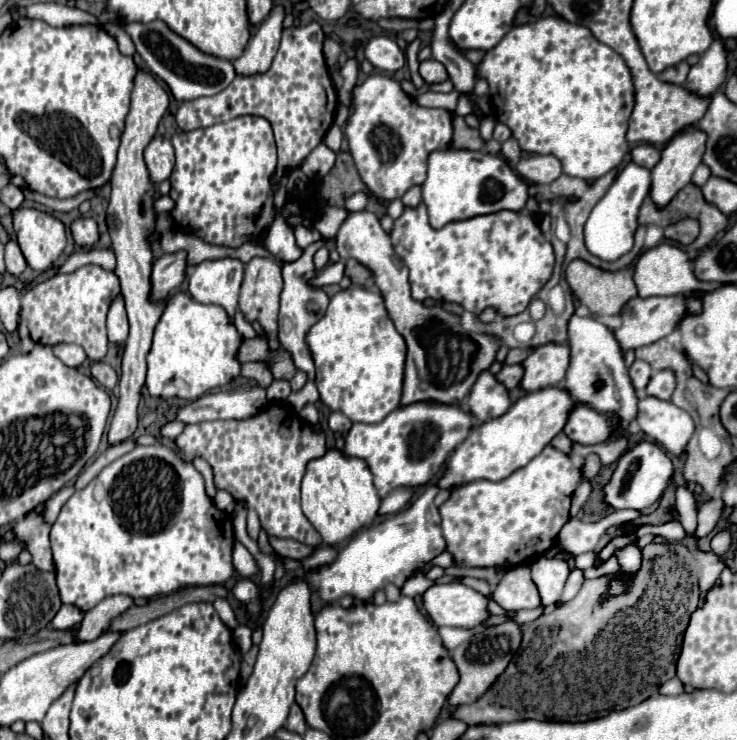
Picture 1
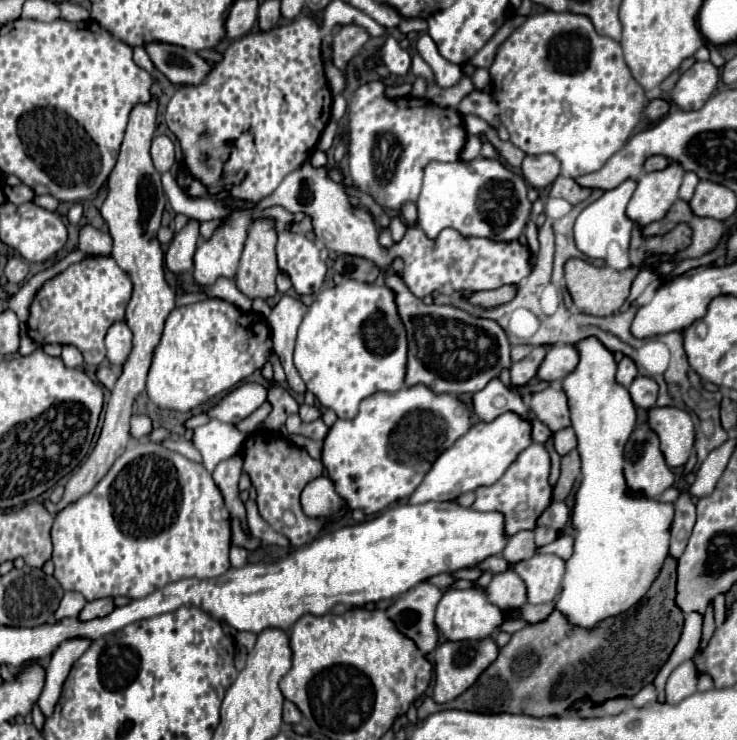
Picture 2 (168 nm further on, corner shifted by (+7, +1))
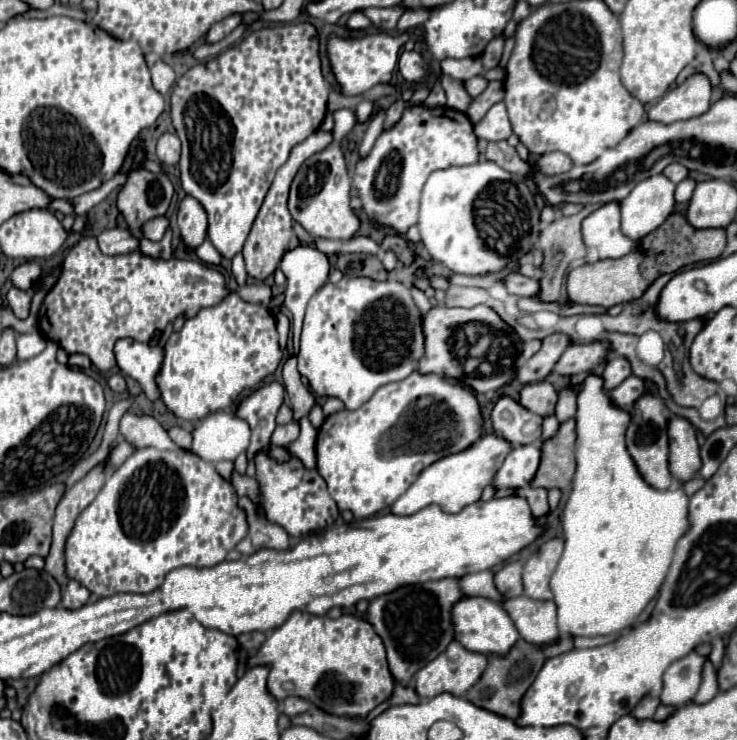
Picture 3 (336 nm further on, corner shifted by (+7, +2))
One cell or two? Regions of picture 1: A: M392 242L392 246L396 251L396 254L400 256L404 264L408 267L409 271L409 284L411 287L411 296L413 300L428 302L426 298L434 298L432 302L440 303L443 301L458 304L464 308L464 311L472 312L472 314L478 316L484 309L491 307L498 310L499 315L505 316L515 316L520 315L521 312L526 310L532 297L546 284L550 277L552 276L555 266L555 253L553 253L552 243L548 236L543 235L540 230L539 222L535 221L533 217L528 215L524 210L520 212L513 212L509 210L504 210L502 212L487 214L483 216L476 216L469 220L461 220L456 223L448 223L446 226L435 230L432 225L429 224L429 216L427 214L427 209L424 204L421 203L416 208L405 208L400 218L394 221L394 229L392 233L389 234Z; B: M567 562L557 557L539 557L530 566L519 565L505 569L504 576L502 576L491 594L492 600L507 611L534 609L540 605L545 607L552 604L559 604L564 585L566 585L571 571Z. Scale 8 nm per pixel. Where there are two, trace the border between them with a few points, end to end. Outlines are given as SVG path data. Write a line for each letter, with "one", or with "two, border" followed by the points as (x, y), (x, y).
A: one
B: two, border (530, 566), (530, 577), (535, 585), (541, 604)

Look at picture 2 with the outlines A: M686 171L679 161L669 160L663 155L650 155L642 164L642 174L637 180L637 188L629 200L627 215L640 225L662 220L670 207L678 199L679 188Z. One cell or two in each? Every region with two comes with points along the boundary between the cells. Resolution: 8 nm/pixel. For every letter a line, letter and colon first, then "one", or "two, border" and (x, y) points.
A: two, border (670, 160), (663, 168), (642, 172)

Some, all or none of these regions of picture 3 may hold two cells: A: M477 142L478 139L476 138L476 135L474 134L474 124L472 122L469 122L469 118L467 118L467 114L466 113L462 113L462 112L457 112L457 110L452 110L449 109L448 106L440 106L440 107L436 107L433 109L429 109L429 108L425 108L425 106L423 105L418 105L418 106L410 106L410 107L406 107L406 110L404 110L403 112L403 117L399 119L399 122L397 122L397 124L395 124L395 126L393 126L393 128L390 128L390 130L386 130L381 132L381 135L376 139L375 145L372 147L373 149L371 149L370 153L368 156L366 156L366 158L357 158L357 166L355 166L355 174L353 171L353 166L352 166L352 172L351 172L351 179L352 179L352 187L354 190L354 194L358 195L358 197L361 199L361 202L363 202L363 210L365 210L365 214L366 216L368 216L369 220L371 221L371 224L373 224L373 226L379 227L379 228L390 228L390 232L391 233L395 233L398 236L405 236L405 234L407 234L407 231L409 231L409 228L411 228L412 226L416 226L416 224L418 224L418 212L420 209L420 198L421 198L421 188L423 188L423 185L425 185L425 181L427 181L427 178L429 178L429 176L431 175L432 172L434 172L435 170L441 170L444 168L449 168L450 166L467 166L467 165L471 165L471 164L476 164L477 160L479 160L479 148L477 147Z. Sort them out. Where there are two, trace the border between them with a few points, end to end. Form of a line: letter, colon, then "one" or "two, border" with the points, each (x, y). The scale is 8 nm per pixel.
A: one

